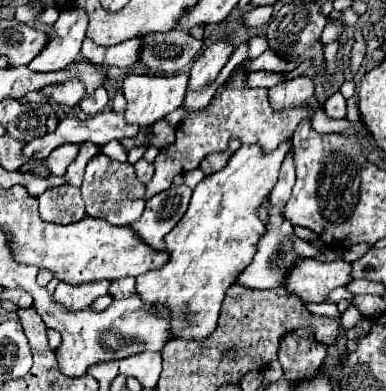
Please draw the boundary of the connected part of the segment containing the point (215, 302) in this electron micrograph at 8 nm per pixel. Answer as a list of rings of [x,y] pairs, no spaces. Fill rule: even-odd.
[[[292,140],[282,142],[276,150],[264,152],[260,144],[242,144],[228,160],[228,164],[216,172],[206,176],[192,194],[190,206],[182,220],[174,226],[174,230],[166,236],[166,248],[170,250],[170,260],[160,270],[150,270],[136,278],[136,294],[144,300],[160,300],[170,308],[172,328],[180,340],[202,340],[216,328],[216,320],[220,314],[222,300],[226,290],[236,282],[238,274],[252,262],[256,254],[256,244],[264,234],[264,222],[258,218],[258,208],[270,196],[272,188],[278,182],[280,166],[286,154],[292,148]]]

